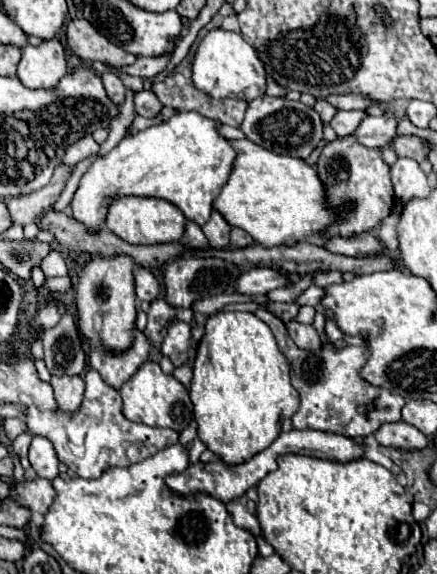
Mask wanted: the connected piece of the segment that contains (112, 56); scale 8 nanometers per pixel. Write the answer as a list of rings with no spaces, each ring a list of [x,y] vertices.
[[[83,17],[67,21],[67,47],[83,61],[103,61],[113,67],[135,61],[135,55],[123,51],[115,43],[109,43],[109,39],[105,39],[105,35],[101,35],[93,23]]]

